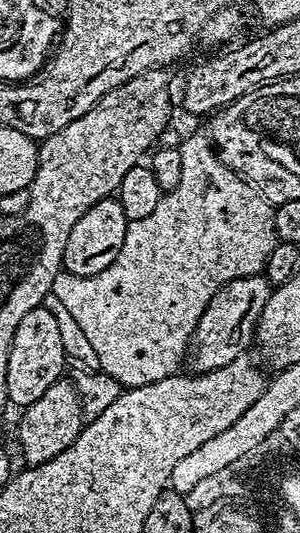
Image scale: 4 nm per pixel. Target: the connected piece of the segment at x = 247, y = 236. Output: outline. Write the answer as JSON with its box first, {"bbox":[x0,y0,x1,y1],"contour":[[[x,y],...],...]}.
{"bbox":[52,134,279,389],"contour":[[[187,134],[178,152],[180,153],[180,165],[182,166],[180,169],[180,185],[176,185],[173,190],[165,192],[160,205],[156,205],[156,209],[152,209],[152,213],[148,213],[148,217],[131,219],[127,222],[124,245],[120,245],[120,253],[116,257],[116,261],[112,261],[112,265],[108,265],[108,269],[104,269],[95,275],[73,275],[70,271],[63,269],[58,272],[54,282],[52,299],[55,299],[70,314],[71,321],[78,326],[79,333],[86,338],[87,345],[94,350],[94,355],[98,358],[99,365],[97,366],[100,371],[107,374],[108,377],[114,378],[123,389],[152,385],[152,381],[164,381],[164,377],[179,374],[181,367],[178,366],[181,363],[183,366],[184,360],[187,358],[188,348],[194,338],[196,325],[215,293],[233,279],[243,279],[249,275],[259,274],[265,268],[275,243],[279,242],[278,234],[274,228],[274,207],[270,200],[265,199],[263,195],[259,195],[255,187],[247,183],[241,175],[237,175],[231,167],[224,165],[224,161],[220,161],[220,157],[214,149],[214,144],[210,141],[209,134]]]}

